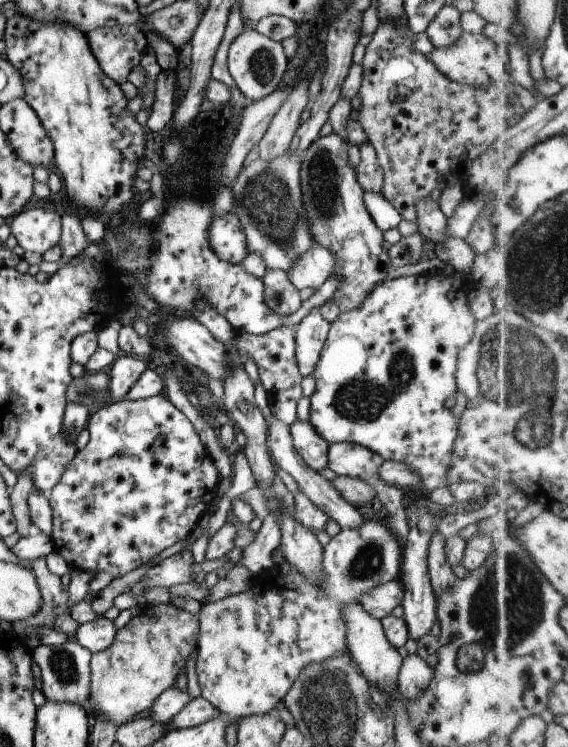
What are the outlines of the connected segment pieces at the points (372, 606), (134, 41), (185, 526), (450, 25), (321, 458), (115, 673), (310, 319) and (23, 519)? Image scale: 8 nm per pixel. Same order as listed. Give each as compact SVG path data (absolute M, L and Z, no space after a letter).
M397 579L386 581L386 584L374 586L372 592L364 594L360 598L360 604L364 610L378 620L392 615L392 610L402 604L404 590Z
M137 26L95 28L88 32L86 36L88 46L90 46L90 50L102 67L104 74L119 85L128 82L128 75L138 64L141 64L142 55L149 45L145 32Z
M165 393L157 394L153 397L138 400L122 399L121 401L110 402L109 405L100 408L94 413L86 424L89 432L89 441L78 450L74 460L68 464L66 472L62 474L60 482L52 488L47 494L47 499L52 509L52 535L51 540L53 548L72 569L79 571L90 571L94 573L106 572L114 578L124 576L128 572L138 569L139 567L151 562L153 558L170 548L176 542L184 540L198 526L201 517L208 513L213 506L214 499L217 497L217 489L221 476L218 469L212 461L208 450L202 444L199 437L200 428L194 425L190 420L178 410Z
M444 5L426 29L426 34L436 48L448 48L464 34L460 17L462 14L453 5Z
M295 420L290 427L294 448L314 472L328 466L329 444L308 420Z
M172 603L148 606L141 615L134 617L126 626L116 632L114 642L106 650L91 654L91 685L89 701L96 706L100 720L112 720L120 727L134 720L140 712L148 710L155 700L168 688L175 686L176 678L186 671L186 662L197 648L200 634L200 612L192 614Z
M317 307L295 328L295 355L302 376L313 376L330 327L331 324L324 319Z
M22 472L22 474L18 474L17 482L10 495L10 504L14 520L16 520L17 532L21 537L28 536L29 533L34 532L30 513L28 512L28 502L26 502L28 496L30 496L30 492L33 490L33 486L34 482L32 482L30 474Z

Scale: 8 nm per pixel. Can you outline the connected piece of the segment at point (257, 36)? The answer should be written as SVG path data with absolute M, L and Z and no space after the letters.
M250 29L242 32L230 44L227 66L238 90L247 98L248 103L253 103L270 96L278 89L282 76L286 72L286 66L288 66L288 58L281 42L276 42L254 29Z

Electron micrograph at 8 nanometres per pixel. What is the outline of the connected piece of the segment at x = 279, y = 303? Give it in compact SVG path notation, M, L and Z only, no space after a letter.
M266 270L263 276L265 296L270 310L280 316L294 314L302 304L300 291L282 270Z

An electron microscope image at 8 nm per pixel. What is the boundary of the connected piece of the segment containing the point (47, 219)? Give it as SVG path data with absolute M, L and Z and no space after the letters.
M27 206L11 220L11 234L25 251L42 255L59 243L62 218L52 209Z

